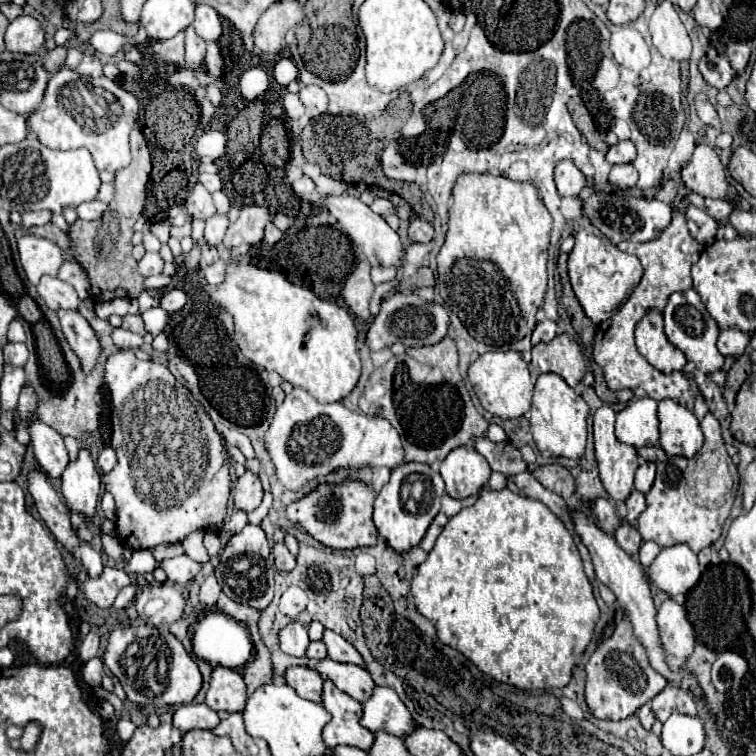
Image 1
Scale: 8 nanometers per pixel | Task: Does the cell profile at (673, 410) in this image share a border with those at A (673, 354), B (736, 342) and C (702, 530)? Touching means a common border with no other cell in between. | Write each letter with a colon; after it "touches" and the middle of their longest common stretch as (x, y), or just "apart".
A: apart
B: apart
C: touches (699, 449)

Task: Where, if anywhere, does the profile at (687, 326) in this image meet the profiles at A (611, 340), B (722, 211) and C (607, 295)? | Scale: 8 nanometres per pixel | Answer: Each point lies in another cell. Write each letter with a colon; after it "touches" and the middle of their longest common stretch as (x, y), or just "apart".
A: touches (674, 292)
B: apart
C: apart

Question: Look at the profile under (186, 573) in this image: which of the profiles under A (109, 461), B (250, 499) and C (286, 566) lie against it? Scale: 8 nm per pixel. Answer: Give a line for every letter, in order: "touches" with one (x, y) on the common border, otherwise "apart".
A: apart
B: apart
C: apart

